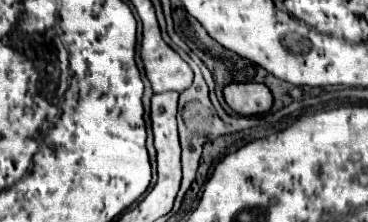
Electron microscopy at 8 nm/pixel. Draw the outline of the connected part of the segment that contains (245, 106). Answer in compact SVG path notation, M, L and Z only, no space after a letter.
M232 83L224 87L226 103L240 115L264 115L272 109L274 97L262 83Z

